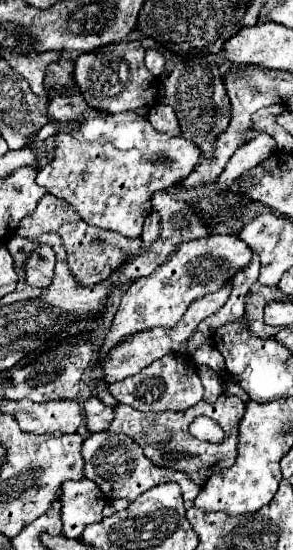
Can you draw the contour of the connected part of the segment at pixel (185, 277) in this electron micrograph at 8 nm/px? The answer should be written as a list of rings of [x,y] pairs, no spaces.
[[[209,235],[203,239],[179,243],[177,251],[173,251],[163,265],[159,265],[151,275],[131,283],[129,291],[121,299],[121,307],[115,315],[113,327],[101,349],[99,359],[107,355],[109,349],[119,343],[119,339],[127,335],[153,327],[175,327],[177,321],[183,317],[185,309],[195,299],[217,291],[223,281],[229,281],[239,269],[247,267],[249,261],[251,249],[247,249],[247,245],[235,235]]]

